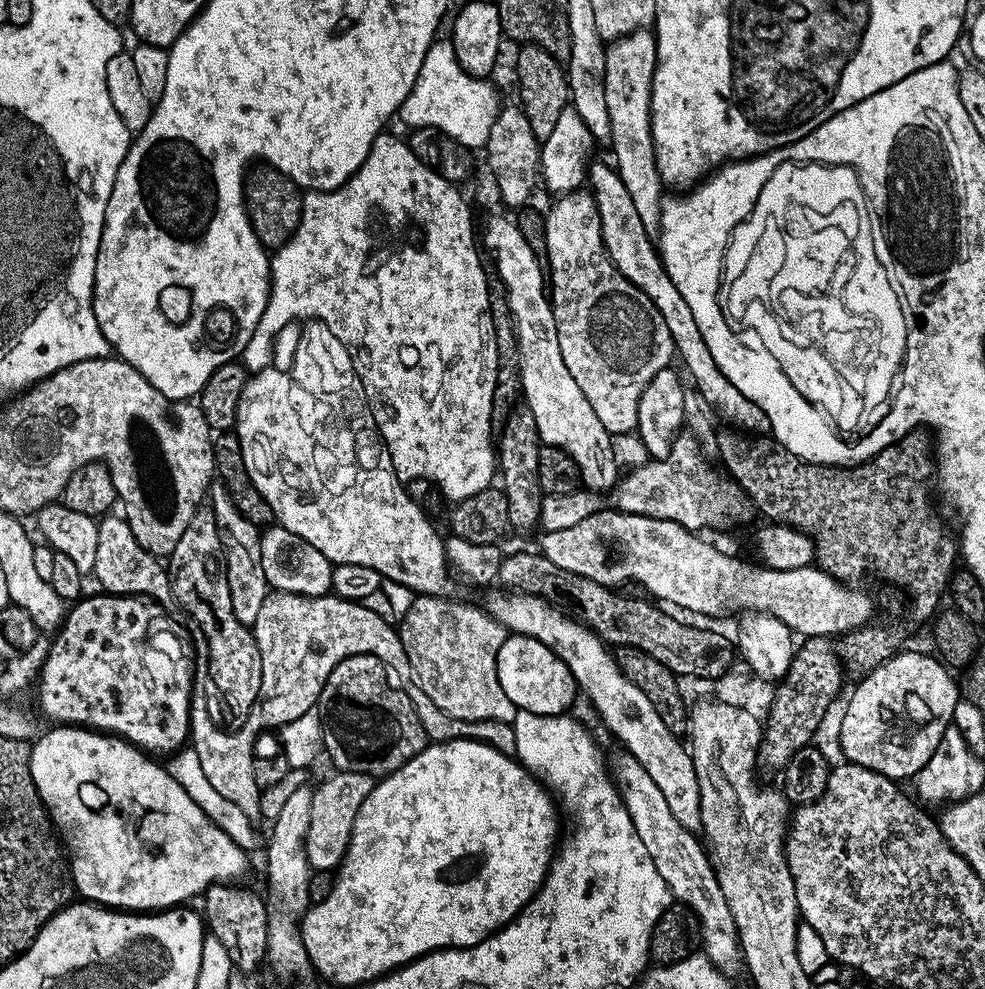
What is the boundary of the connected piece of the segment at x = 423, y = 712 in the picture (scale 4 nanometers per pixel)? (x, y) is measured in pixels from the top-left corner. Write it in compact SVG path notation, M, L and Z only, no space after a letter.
M272 590L262 603L257 621L250 625L250 632L254 637L254 652L256 648L260 655L260 688L250 714L244 718L246 728L236 730L232 748L254 748L261 729L280 730L284 724L301 717L306 710L317 707L326 678L334 666L338 666L338 662L347 656L374 656L385 668L394 672L396 668L397 674L408 680L403 681L402 687L416 703L416 713L429 741L477 740L494 746L494 750L507 756L512 756L516 751L511 724L493 720L459 720L438 710L438 706L426 698L413 679L399 631L374 611L366 609L361 602L344 600L335 594L303 596Z

